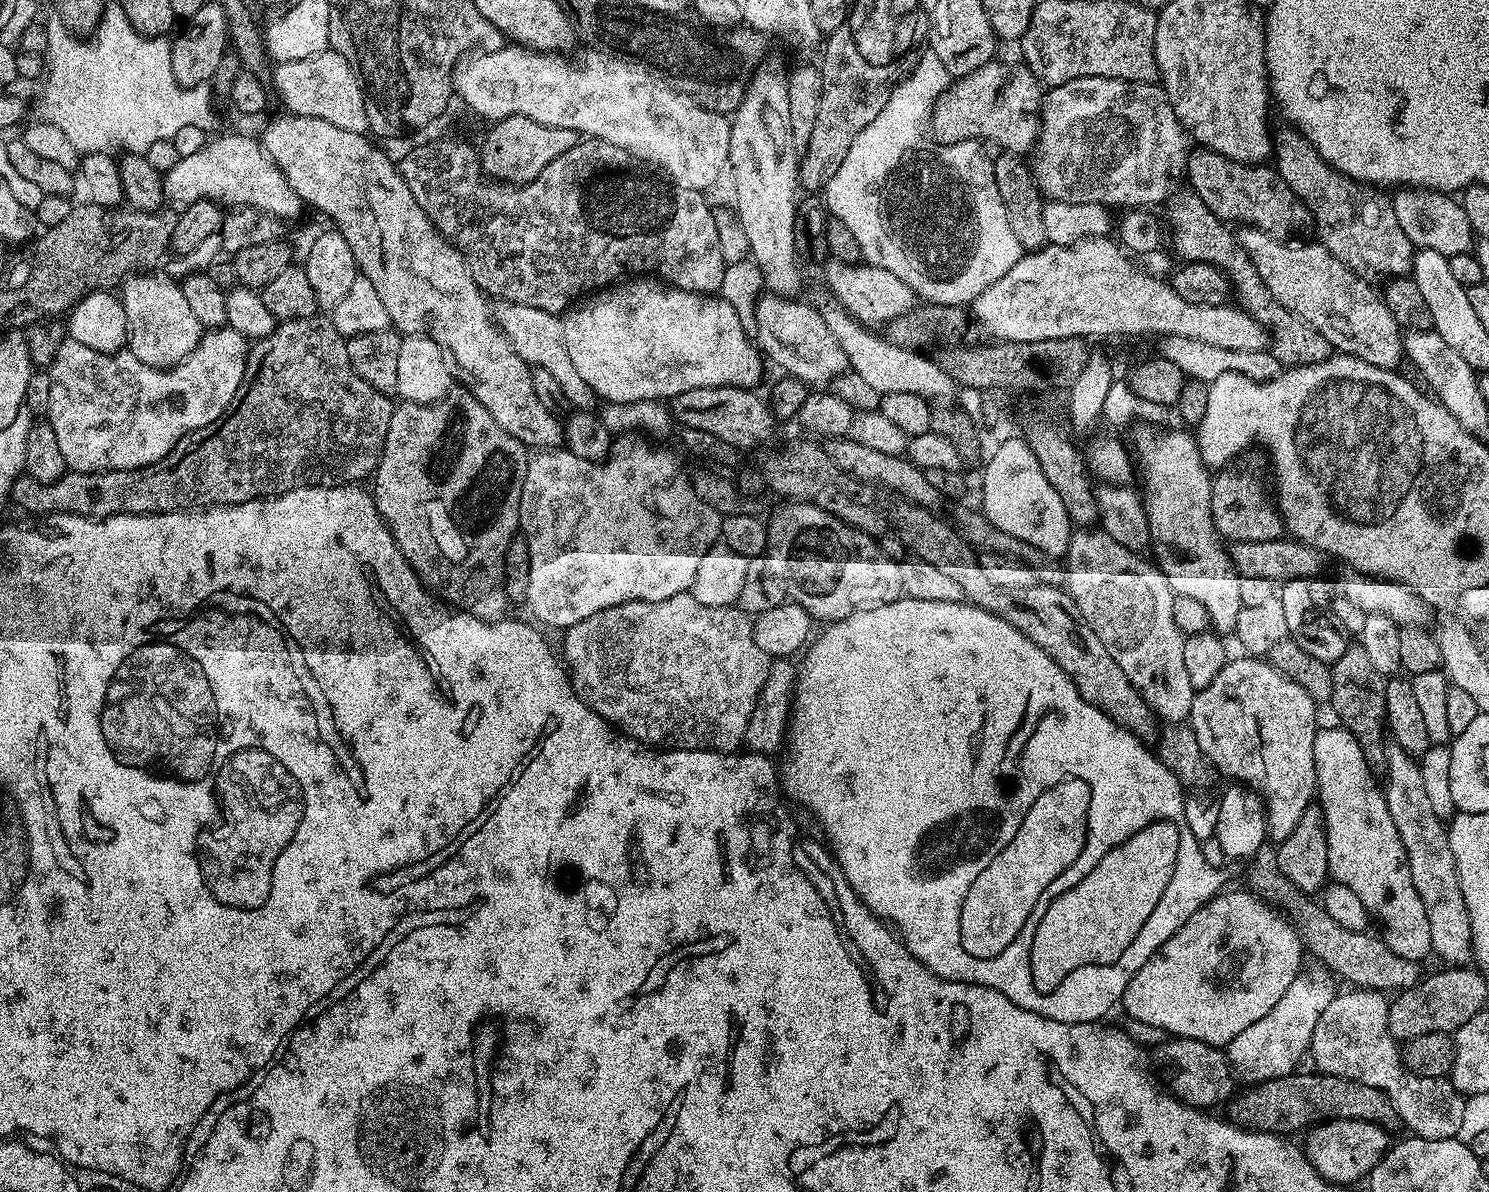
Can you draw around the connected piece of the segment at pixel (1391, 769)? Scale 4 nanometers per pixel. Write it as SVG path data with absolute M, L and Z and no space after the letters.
M1392 746L1386 752L1388 785L1383 785L1384 801L1394 818L1394 827L1402 838L1406 858L1410 866L1410 878L1414 878L1414 890L1426 906L1426 919L1430 922L1432 952L1444 959L1448 966L1464 966L1473 959L1472 919L1468 917L1466 902L1458 882L1458 870L1454 854L1450 850L1445 821L1430 807L1430 801L1422 782L1422 770L1415 757L1406 750Z

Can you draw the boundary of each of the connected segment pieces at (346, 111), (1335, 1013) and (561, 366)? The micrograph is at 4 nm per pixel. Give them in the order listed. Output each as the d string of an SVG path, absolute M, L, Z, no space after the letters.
M329 50L294 62L279 62L275 65L272 80L276 83L281 102L291 115L322 118L322 122L330 122L330 126L338 126L338 130L367 133L365 87L353 61L341 52Z
M1375 990L1341 991L1326 1010L1322 1010L1322 1018L1318 1018L1318 1026L1312 1031L1312 1047L1310 1060L1317 1064L1319 1071L1325 1076L1350 1078L1354 1082L1362 1082L1366 1086L1377 1088L1380 1084L1396 1084L1396 1080L1404 1080L1404 1072L1400 1068L1404 1065L1402 1048L1392 1037L1388 1029L1388 1001L1385 993Z
M502 302L495 307L494 319L506 339L514 346L515 352L529 367L547 370L557 380L558 386L562 386L562 394L566 394L569 405L573 409L596 408L594 406L598 404L598 393L575 369L574 361L570 358L568 344L564 341L564 326L557 313L540 310L538 307Z

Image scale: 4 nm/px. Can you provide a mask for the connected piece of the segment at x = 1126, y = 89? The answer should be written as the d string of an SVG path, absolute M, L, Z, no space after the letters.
M1080 77L1074 78L1073 81L1066 82L1065 84L1058 84L1047 89L1046 95L1043 97L1042 103L1040 105L1040 135L1034 145L1034 157L1036 156L1036 161L1031 161L1030 167L1032 170L1032 175L1036 177L1036 186L1040 189L1041 193L1048 200L1061 200L1062 202L1070 202L1071 204L1103 204L1105 206L1113 206L1112 204L1121 204L1121 209L1124 210L1144 210L1149 206L1156 206L1152 204L1163 205L1167 201L1168 197L1172 195L1174 191L1174 185L1172 185L1172 180L1176 180L1185 175L1186 169L1188 167L1188 154L1190 151L1190 137L1185 131L1183 125L1180 124L1179 119L1175 116L1174 110L1171 108L1171 103L1167 98L1167 94L1164 92L1163 88L1159 83L1156 82L1141 82L1138 80L1115 80L1110 77Z

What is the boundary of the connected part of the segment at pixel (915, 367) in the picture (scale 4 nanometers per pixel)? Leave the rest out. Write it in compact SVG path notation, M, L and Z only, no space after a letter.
M828 298L825 304L819 305L826 326L830 326L830 334L838 338L838 346L848 358L851 371L860 375L860 380L868 388L873 388L876 394L918 394L929 402L948 402L952 395L958 392L958 386L936 365L931 355L923 356L923 351L912 346L893 344L891 339L875 336L875 331L853 319L849 312L841 307L840 301Z

